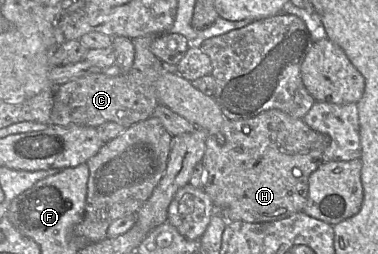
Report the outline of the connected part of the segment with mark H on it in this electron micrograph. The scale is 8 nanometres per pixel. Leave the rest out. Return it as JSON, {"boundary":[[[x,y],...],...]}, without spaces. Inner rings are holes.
{"boundary":[[[271,109],[248,119],[226,120],[216,130],[208,132],[202,158],[205,167],[204,191],[211,198],[215,210],[227,221],[271,222],[283,219],[303,208],[308,199],[308,180],[321,163],[329,137],[311,129],[303,119]]]}

